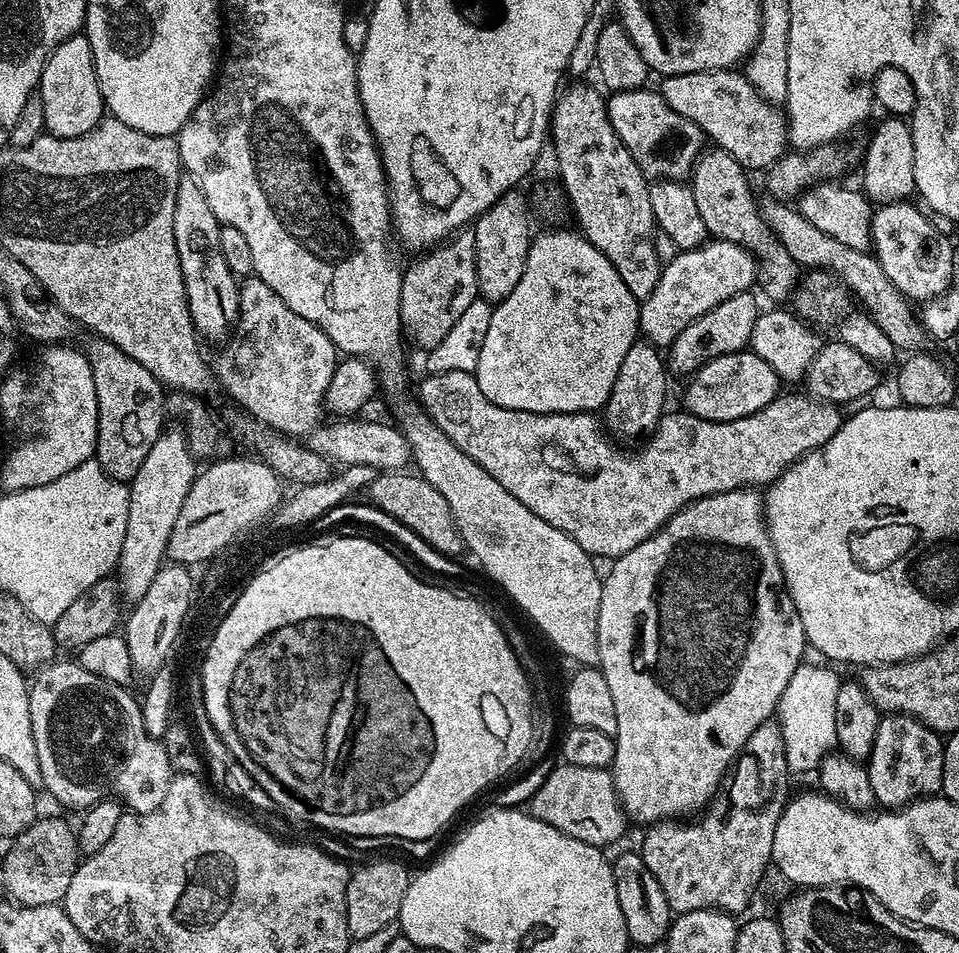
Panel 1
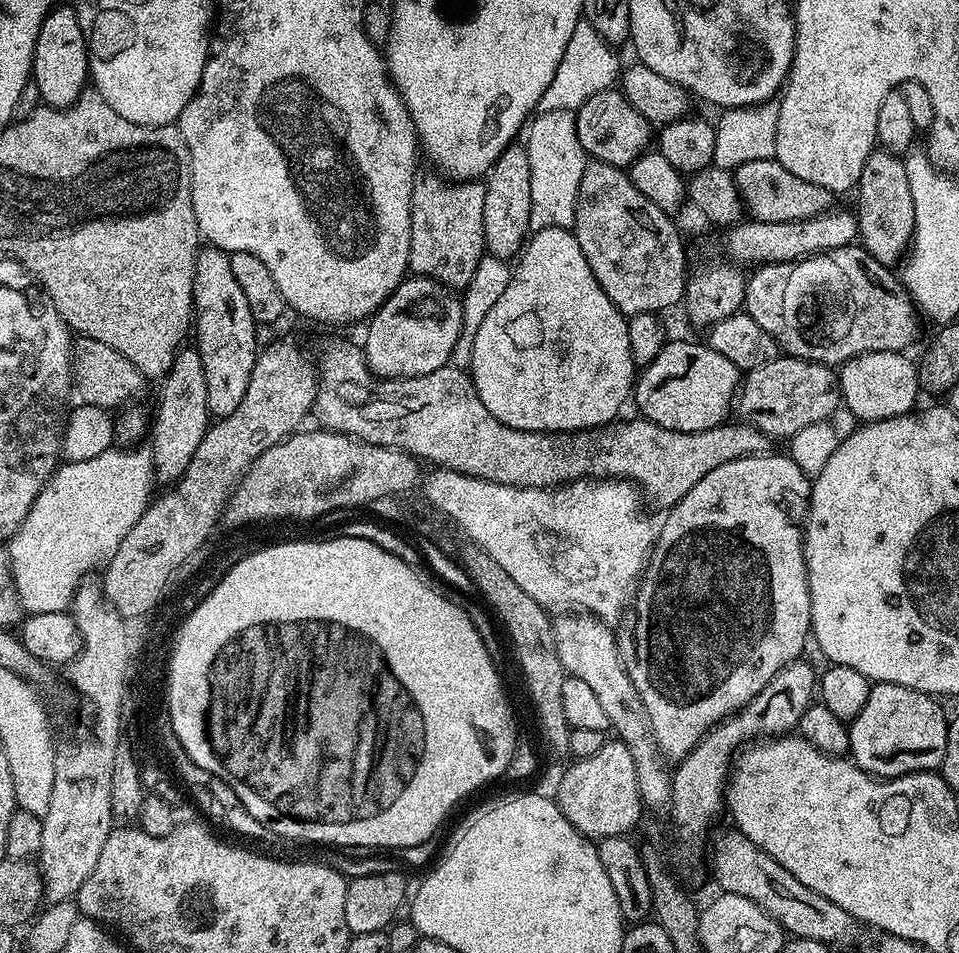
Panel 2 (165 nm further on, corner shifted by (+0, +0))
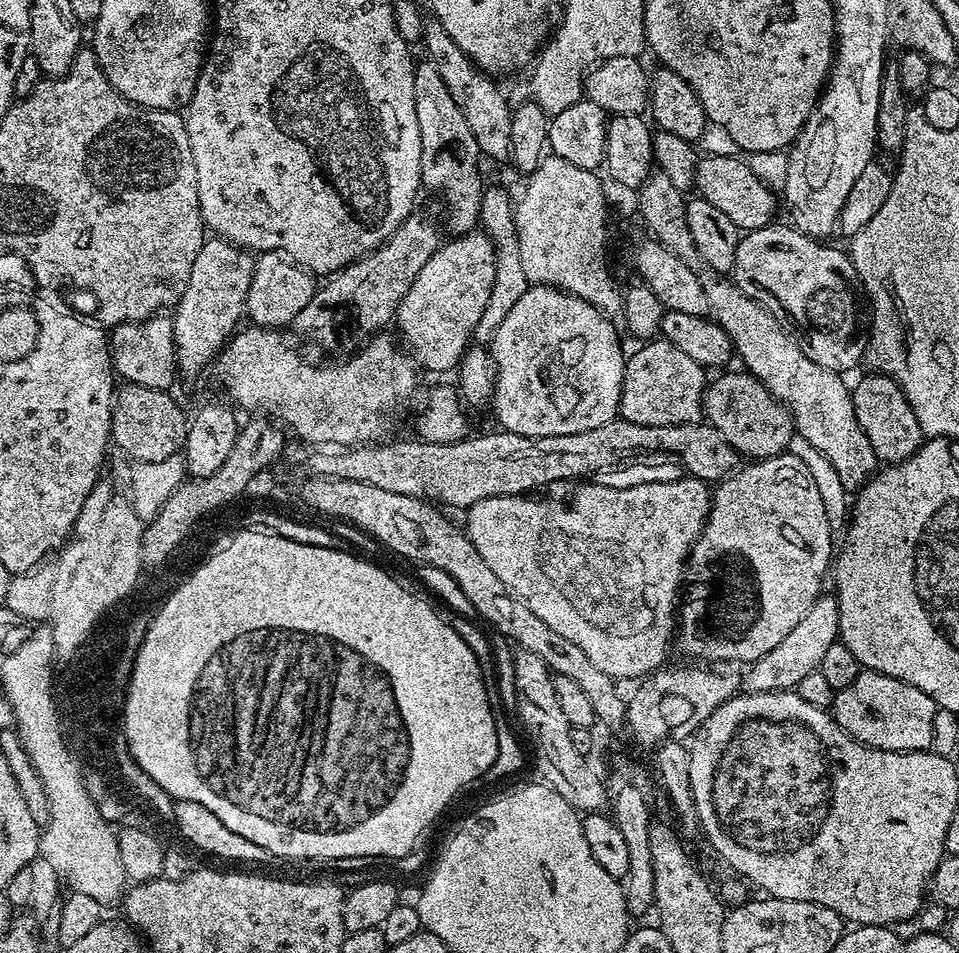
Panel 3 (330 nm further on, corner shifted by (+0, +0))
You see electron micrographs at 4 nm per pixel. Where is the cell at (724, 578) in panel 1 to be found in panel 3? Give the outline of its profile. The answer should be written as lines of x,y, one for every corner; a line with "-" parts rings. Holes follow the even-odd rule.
785,450
779,456
767,456
764,460
753,459
743,468
737,467
728,473
723,480
715,485
710,496
710,507
708,509
708,519
704,521
704,528
700,536
692,544
692,550
688,554
686,568
689,573
700,572
704,580
700,580
683,597
678,608
678,640
684,647
684,652
688,656
701,656
701,661
715,662
720,666
740,666
744,664
750,666
758,658
770,654
794,626
798,626
798,621
814,606
817,596
821,595
824,584
824,575
829,575
830,565
834,560
834,544
832,548
832,524
828,521
828,508
824,505
824,496
820,493
820,488
816,485
816,480
812,477
812,472
808,468
803,468
804,460
800,456
791,456
791,451

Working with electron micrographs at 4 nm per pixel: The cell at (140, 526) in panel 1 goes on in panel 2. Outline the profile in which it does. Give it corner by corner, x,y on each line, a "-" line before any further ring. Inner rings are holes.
184,346
177,352
171,370
163,377
164,389
160,392
160,405
156,408
156,421
150,424
150,447
157,481
171,486
183,476
198,442
210,427
210,413
206,402
206,374
202,370
202,358
195,347

